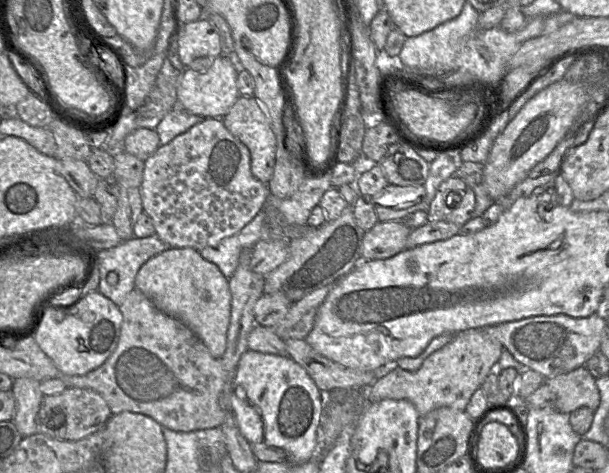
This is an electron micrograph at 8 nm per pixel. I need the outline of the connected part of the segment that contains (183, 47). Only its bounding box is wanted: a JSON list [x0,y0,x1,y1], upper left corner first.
[177,16,222,66]

